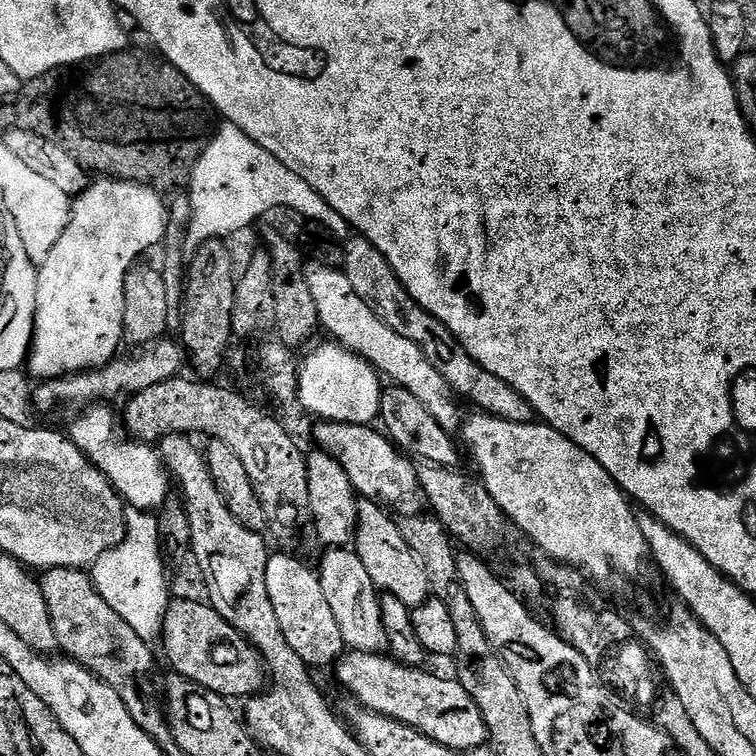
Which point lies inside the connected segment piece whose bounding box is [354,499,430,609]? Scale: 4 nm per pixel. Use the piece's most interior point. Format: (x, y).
(396, 571)

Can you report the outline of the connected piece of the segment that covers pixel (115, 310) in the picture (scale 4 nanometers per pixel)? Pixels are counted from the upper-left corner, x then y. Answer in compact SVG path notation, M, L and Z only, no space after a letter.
M100 178L97 180L100 181L97 184L96 181L89 183L88 187L72 200L72 217L70 222L66 226L66 230L62 230L62 238L58 238L58 242L54 242L54 250L50 250L46 262L39 265L38 268L36 278L36 325L32 331L32 347L28 353L26 368L33 377L36 375L37 381L40 382L71 378L81 372L101 368L103 364L108 364L112 359L116 358L117 354L121 351L124 339L122 314L124 313L124 279L128 269L143 257L140 256L143 252L150 251L155 244L157 247L164 239L164 231L167 228L168 222L168 209L165 197L157 189L150 188L147 184L136 184L133 180L117 180L115 178Z

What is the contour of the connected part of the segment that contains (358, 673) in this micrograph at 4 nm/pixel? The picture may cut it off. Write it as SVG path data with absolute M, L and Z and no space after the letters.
M351 650L345 651L336 661L334 671L336 671L337 682L356 699L353 701L359 707L366 708L369 712L382 714L386 718L394 718L398 722L426 734L426 738L454 750L457 754L472 752L475 748L480 748L483 744L485 747L489 743L488 727L482 718L482 710L478 710L478 702L474 702L474 698L470 698L470 694L466 694L466 690L462 690L460 681L455 678L447 680L444 676L435 676L432 672L424 672L423 667L411 668L401 664L399 660L393 660L388 654L353 652Z

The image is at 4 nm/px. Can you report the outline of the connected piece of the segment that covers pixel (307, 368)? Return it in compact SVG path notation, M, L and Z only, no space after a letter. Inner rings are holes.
M335 342L327 343L320 344L317 348L309 347L304 361L299 361L299 376L297 378L299 407L303 410L305 408L312 416L320 416L316 418L321 421L333 420L339 424L371 425L380 414L380 394L382 391L380 373L373 370L370 362L366 362L358 354L344 348L343 345ZM343 360L348 364L353 364L356 368L361 368L364 372L347 372L344 368L332 372L335 370L336 364L342 363ZM340 396L344 396L348 408L340 408Z

